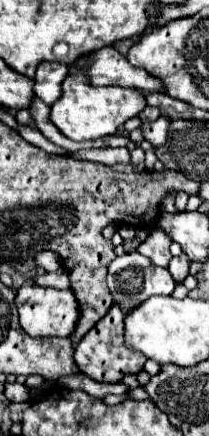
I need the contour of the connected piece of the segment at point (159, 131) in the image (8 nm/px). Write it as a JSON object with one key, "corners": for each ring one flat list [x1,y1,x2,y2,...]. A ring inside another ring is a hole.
{"corners":[[160,116,152,123,144,123,142,125,144,139,149,141,154,147,165,144,169,123,170,120,166,116]]}

